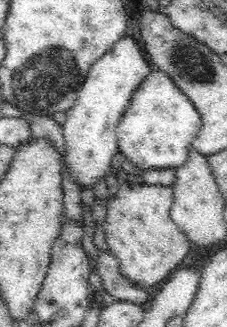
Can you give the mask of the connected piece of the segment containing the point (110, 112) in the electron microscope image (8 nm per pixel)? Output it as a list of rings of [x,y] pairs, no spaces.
[[[128,35],[116,41],[113,47],[90,67],[89,73],[82,81],[81,91],[78,91],[77,101],[73,107],[69,108],[69,111],[66,111],[66,120],[62,125],[63,138],[65,138],[63,158],[71,179],[79,187],[93,187],[99,181],[103,181],[103,177],[107,177],[111,173],[109,170],[111,169],[111,159],[120,153],[116,135],[117,124],[125,113],[133,92],[151,72],[152,70],[137,42]]]

